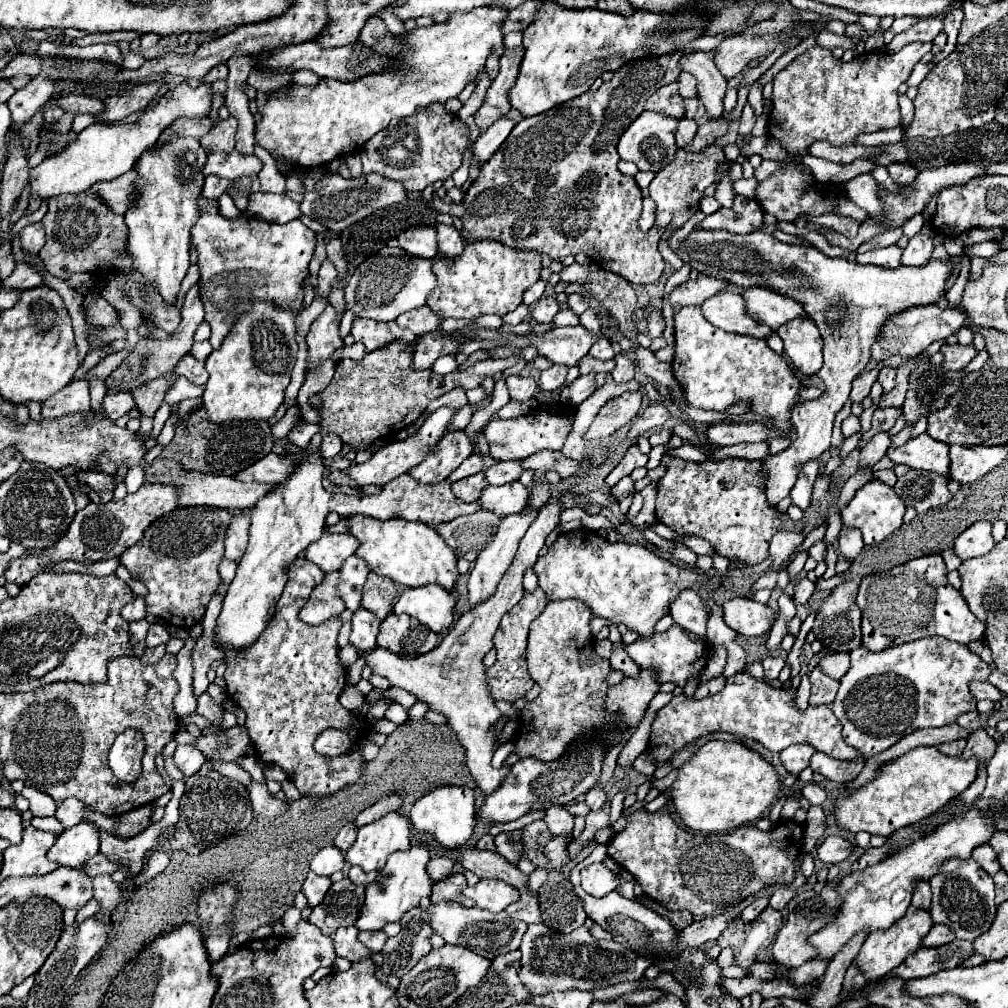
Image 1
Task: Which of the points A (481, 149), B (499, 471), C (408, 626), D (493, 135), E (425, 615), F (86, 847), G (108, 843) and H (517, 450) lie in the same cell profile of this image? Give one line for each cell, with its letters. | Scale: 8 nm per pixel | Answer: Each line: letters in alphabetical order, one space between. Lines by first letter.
A D
B
C
E
F
G
H

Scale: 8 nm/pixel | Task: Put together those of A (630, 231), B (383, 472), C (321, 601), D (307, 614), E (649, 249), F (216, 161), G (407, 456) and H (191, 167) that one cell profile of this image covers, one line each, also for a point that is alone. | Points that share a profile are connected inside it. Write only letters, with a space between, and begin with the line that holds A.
A E
B G
C D
F
H

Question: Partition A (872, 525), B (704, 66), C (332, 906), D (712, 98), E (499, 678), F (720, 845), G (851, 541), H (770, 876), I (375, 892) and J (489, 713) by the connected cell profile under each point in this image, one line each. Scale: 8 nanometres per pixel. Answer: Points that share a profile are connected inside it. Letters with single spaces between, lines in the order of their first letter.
A
B D
C
E
F H
G
I
J

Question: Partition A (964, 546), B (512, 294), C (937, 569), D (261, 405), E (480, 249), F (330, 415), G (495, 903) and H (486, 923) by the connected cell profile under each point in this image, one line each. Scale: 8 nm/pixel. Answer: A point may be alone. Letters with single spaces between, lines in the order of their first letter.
A
B E
C
D
F
G
H

